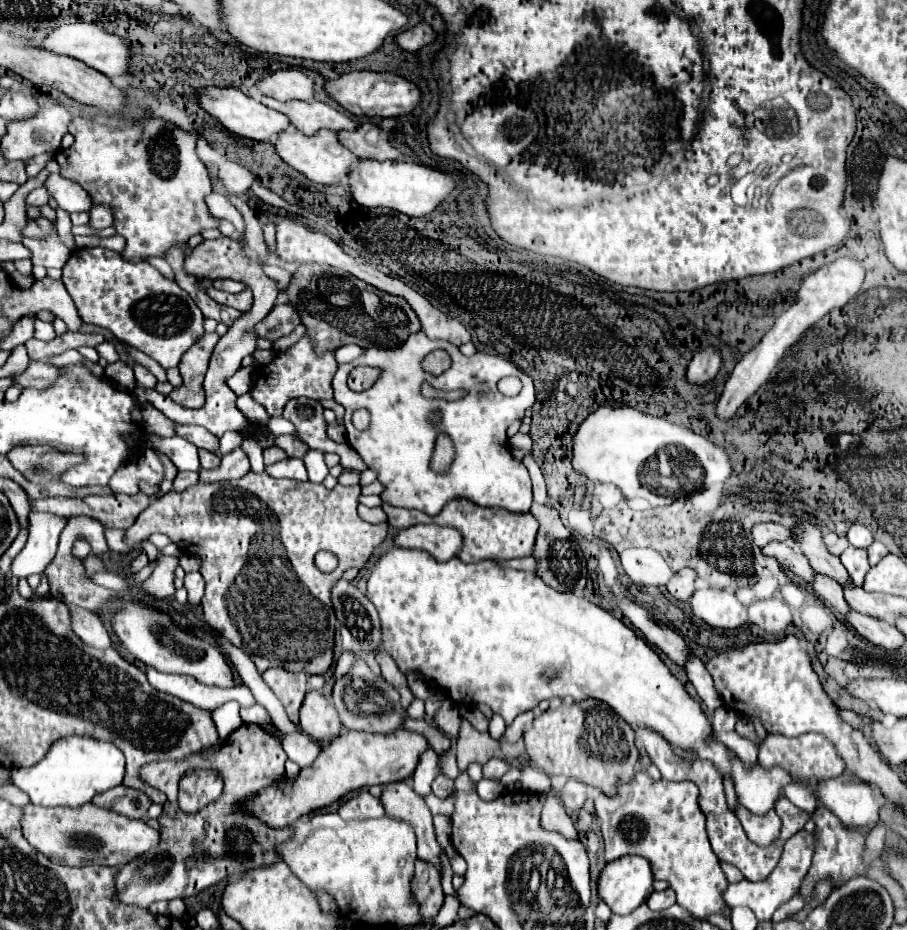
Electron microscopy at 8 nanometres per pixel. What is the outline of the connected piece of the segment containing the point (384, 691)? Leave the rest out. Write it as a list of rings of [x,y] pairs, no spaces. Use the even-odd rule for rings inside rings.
[[[358,658],[354,668],[334,682],[332,702],[336,706],[340,722],[348,730],[362,730],[386,736],[400,730],[404,724],[398,690],[390,682],[386,682],[380,674],[376,674],[364,658]]]

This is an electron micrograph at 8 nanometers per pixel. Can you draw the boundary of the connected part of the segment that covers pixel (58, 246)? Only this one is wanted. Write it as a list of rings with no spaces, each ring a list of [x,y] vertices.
[[[54,232],[54,238],[46,238],[46,240],[24,238],[22,244],[30,250],[30,260],[34,266],[62,268],[70,258],[70,250],[62,244],[58,232]]]

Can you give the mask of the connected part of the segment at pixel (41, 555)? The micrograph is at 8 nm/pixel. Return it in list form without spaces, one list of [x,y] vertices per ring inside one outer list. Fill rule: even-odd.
[[[30,512],[30,534],[22,552],[12,562],[12,574],[16,578],[28,578],[32,574],[42,574],[52,562],[58,538],[66,520],[56,520],[52,514]]]

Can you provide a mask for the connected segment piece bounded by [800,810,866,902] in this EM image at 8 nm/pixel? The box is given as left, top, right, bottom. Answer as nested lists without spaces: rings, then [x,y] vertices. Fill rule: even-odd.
[[[822,810],[818,818],[812,818],[816,828],[814,828],[814,836],[816,836],[816,848],[814,848],[814,856],[812,856],[812,866],[810,872],[806,874],[800,892],[806,896],[806,900],[810,902],[814,886],[818,880],[832,876],[836,880],[836,884],[844,884],[846,880],[850,880],[856,874],[864,874],[866,876],[866,866],[862,864],[862,854],[864,854],[864,834],[858,830],[846,830],[840,822],[836,822],[836,818],[832,816],[832,812]]]

